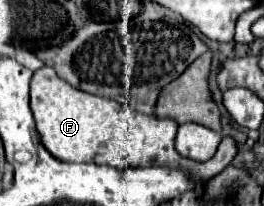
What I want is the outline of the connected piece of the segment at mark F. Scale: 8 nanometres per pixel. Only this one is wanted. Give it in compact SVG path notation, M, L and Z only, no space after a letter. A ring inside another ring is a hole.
M41 67L31 79L31 111L35 115L43 145L49 153L53 153L53 157L61 161L99 163L117 169L179 167L195 173L199 181L207 181L209 177L215 177L227 165L231 165L237 155L235 139L225 137L221 141L221 149L217 149L217 153L209 161L197 163L193 159L185 159L175 149L175 135L179 129L175 121L143 115L131 111L129 107L123 107L115 99L103 99L79 91L67 85L67 81L59 79L59 75L51 67Z

